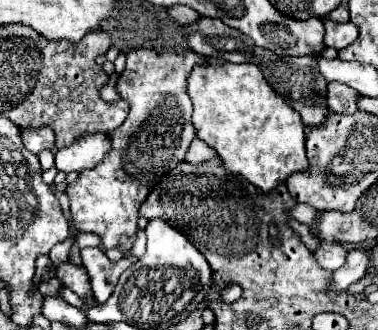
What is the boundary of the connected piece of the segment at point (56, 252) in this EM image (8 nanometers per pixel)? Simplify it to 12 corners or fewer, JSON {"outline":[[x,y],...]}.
{"outline":[[72,239],[58,243],[48,255],[54,265],[68,261],[68,247]]}

